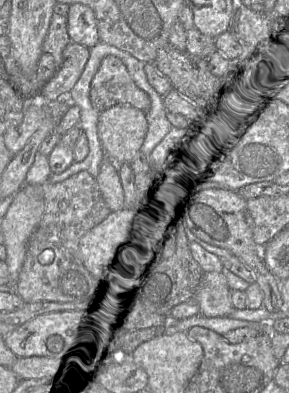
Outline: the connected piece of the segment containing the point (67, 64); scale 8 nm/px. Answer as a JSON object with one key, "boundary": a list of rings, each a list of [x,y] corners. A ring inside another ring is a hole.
{"boundary":[[[70,42],[63,51],[62,64],[57,74],[43,90],[43,99],[66,98],[81,77],[90,57],[90,48]]]}

